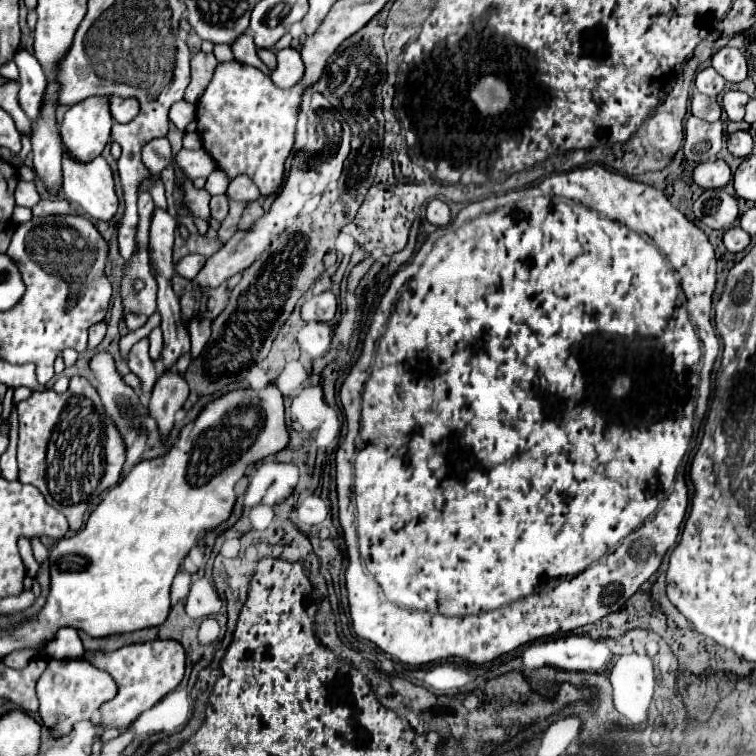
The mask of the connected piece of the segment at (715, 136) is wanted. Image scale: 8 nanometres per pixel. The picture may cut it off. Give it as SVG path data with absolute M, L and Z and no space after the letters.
M689 116L685 124L685 144L683 152L687 160L693 162L705 162L721 150L721 138L723 138L723 124L721 122L705 122L701 118Z

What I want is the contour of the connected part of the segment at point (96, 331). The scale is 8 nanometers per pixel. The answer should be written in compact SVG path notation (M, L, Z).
M99 322L95 326L91 326L88 330L88 348L96 348L103 338L105 337L105 330L107 330L107 324L105 322Z

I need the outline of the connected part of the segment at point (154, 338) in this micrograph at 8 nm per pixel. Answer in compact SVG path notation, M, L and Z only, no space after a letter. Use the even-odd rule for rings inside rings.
M155 328L151 334L149 334L149 340L151 340L151 358L155 360L155 367L158 374L162 374L164 366L161 362L161 352L163 352L163 334L161 334L161 328Z

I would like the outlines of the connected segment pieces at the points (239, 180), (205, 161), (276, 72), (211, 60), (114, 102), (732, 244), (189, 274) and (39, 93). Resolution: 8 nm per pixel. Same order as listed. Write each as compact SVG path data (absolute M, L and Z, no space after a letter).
M237 176L235 180L231 180L225 196L229 200L235 200L235 202L243 202L243 204L249 204L249 202L255 202L259 200L259 190L257 186L247 178L247 176Z
M181 150L177 154L177 166L185 174L185 180L195 180L195 178L205 178L215 170L213 158L203 150Z
M285 48L277 52L277 66L271 70L271 80L281 86L289 88L293 86L305 72L301 55L295 48Z
M197 52L191 58L191 84L185 94L187 102L191 102L191 104L197 102L199 94L203 94L203 90L207 88L217 64L219 64L217 58L213 54L205 54L205 52Z
M111 98L111 114L115 118L115 122L131 122L137 116L137 100L135 98Z
M731 226L723 234L723 244L729 252L741 252L749 246L749 242L751 242L751 236L739 226Z
M189 254L185 256L185 260L181 260L181 276L185 276L187 280L193 280L197 276L197 272L203 268L205 260L201 254Z
M17 50L17 54L13 56L13 62L19 68L19 104L23 108L23 112L35 122L39 118L41 106L45 102L45 90L47 90L47 76L41 68L41 64L37 62L37 58L33 54L29 54L27 50Z

